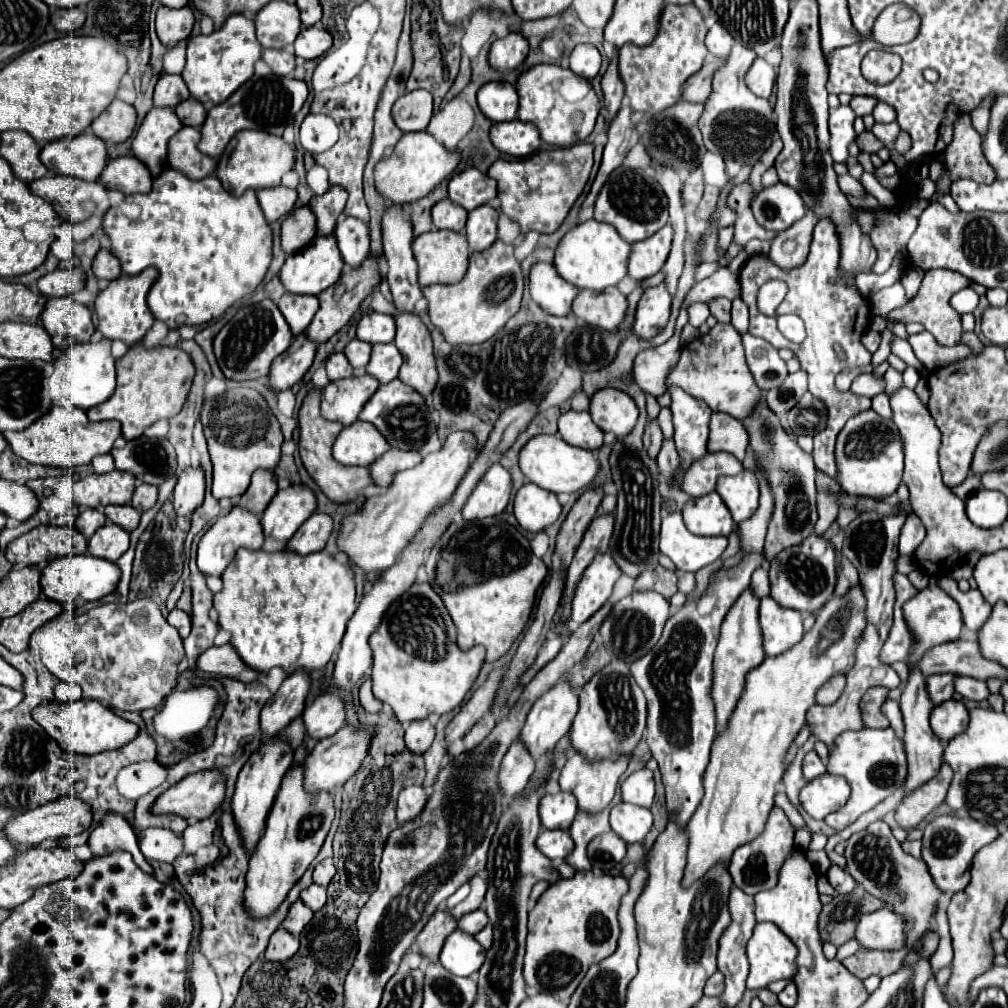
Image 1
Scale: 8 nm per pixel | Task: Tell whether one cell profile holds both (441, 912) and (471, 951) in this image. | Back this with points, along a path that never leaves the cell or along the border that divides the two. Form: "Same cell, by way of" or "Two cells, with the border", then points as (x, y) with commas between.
Two cells, with the border (439, 962), (439, 956), (442, 947), (444, 946), (444, 941), (446, 940), (446, 937), (448, 937), (450, 933), (453, 933), (457, 928)

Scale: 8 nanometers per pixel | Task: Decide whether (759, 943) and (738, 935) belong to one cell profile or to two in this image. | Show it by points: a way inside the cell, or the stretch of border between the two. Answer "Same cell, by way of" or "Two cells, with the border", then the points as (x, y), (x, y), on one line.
Two cells, with the border (747, 990), (746, 979), (749, 975), (750, 964), (746, 957), (746, 945), (752, 936), (757, 922)

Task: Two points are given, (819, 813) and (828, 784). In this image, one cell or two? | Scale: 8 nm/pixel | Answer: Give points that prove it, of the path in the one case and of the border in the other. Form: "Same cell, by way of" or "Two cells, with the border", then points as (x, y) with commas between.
Same cell, by way of (821, 799)

